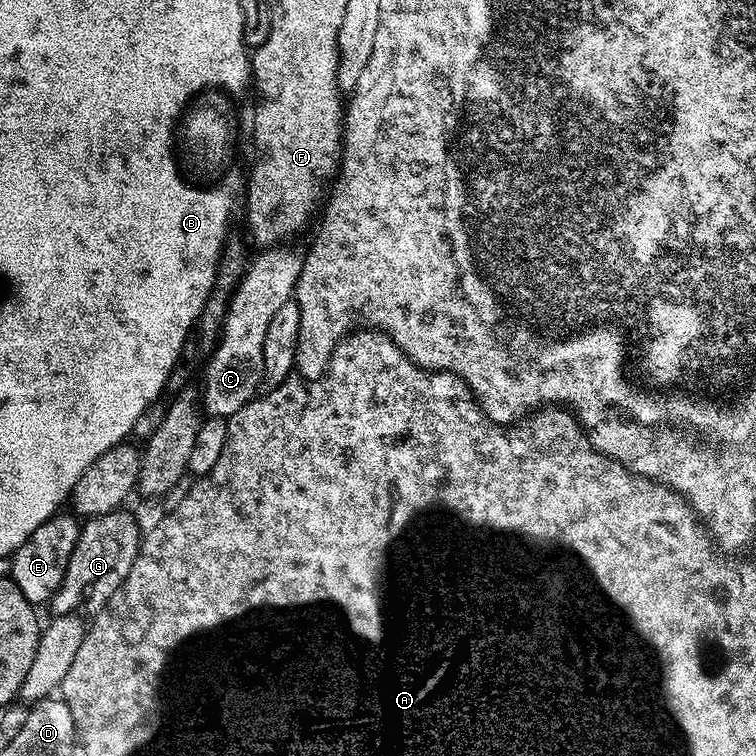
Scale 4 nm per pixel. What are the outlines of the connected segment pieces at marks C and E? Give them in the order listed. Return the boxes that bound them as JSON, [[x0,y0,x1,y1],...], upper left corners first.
[[202,246,304,416],[10,514,81,606]]

